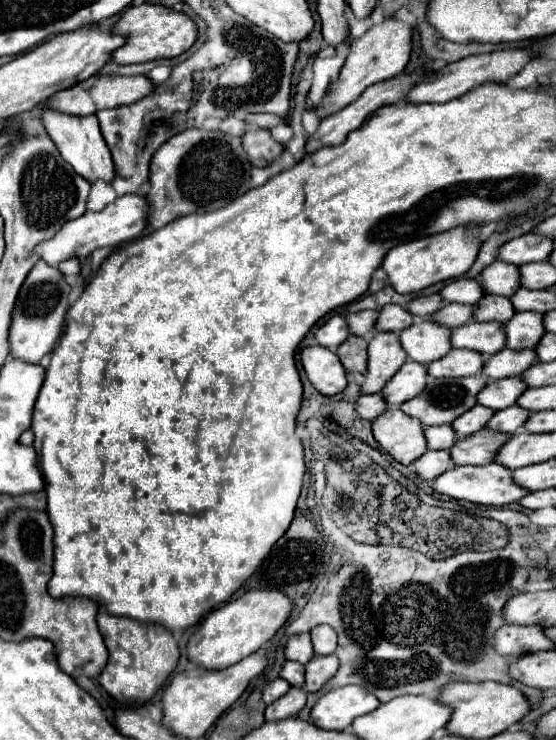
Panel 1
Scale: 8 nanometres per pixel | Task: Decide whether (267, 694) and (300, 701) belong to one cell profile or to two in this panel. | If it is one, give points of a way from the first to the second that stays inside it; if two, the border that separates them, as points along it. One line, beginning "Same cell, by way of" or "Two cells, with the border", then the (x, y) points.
Two cells, with the border (267, 706), (269, 704), (272, 704), (274, 701), (280, 700), (280, 697), (283, 697), (286, 693), (288, 693), (291, 686)

